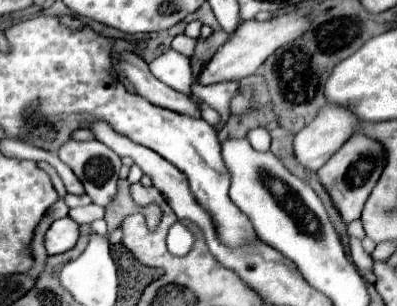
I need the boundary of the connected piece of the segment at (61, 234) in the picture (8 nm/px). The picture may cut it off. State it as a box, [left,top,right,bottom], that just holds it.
[43,216,79,256]

